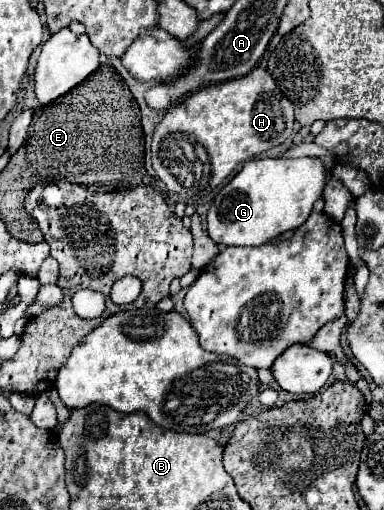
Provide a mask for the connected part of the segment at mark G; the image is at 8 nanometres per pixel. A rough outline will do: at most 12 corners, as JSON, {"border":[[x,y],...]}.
{"border":[[254,158],[216,194],[208,236],[260,246],[322,198],[322,158]]}

